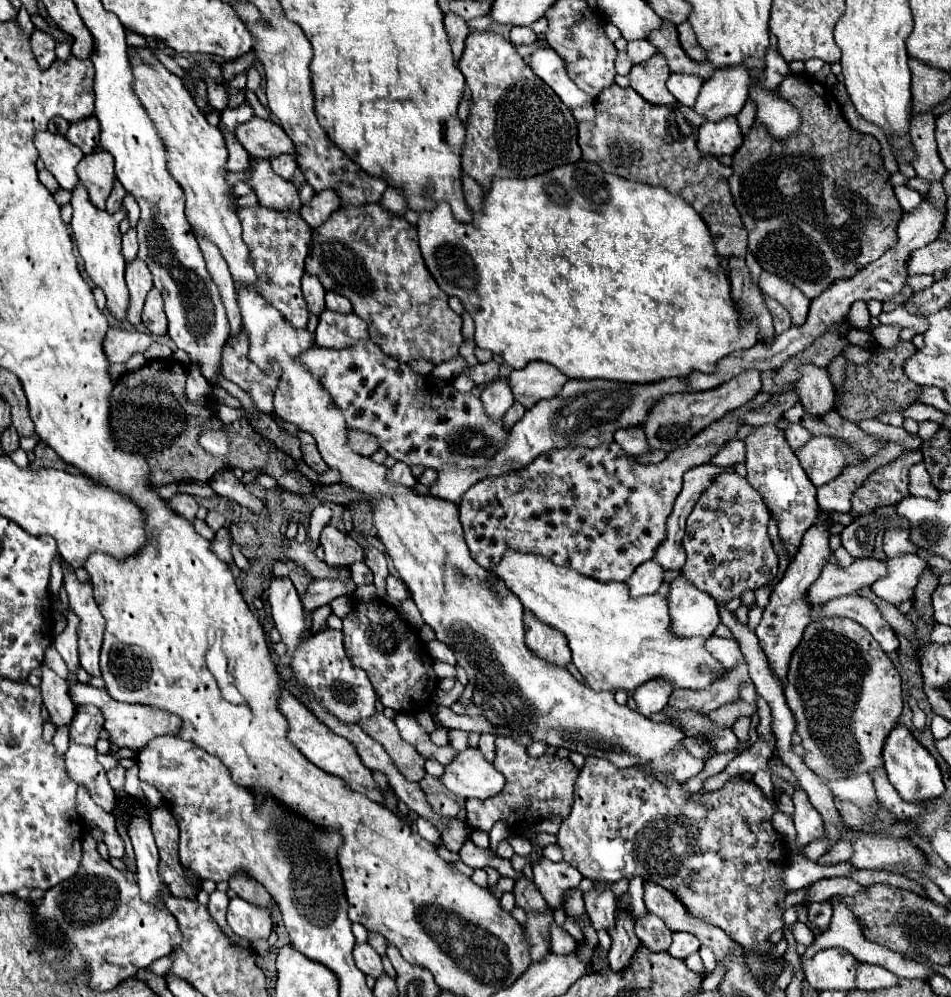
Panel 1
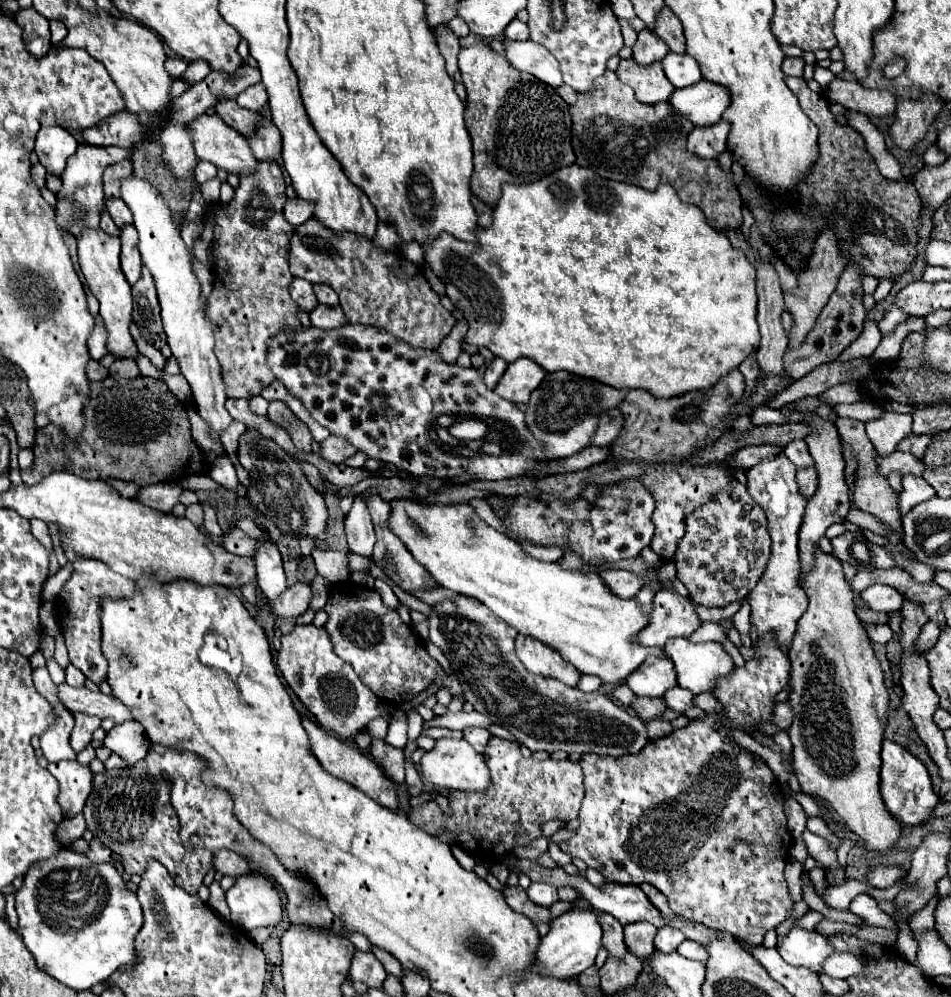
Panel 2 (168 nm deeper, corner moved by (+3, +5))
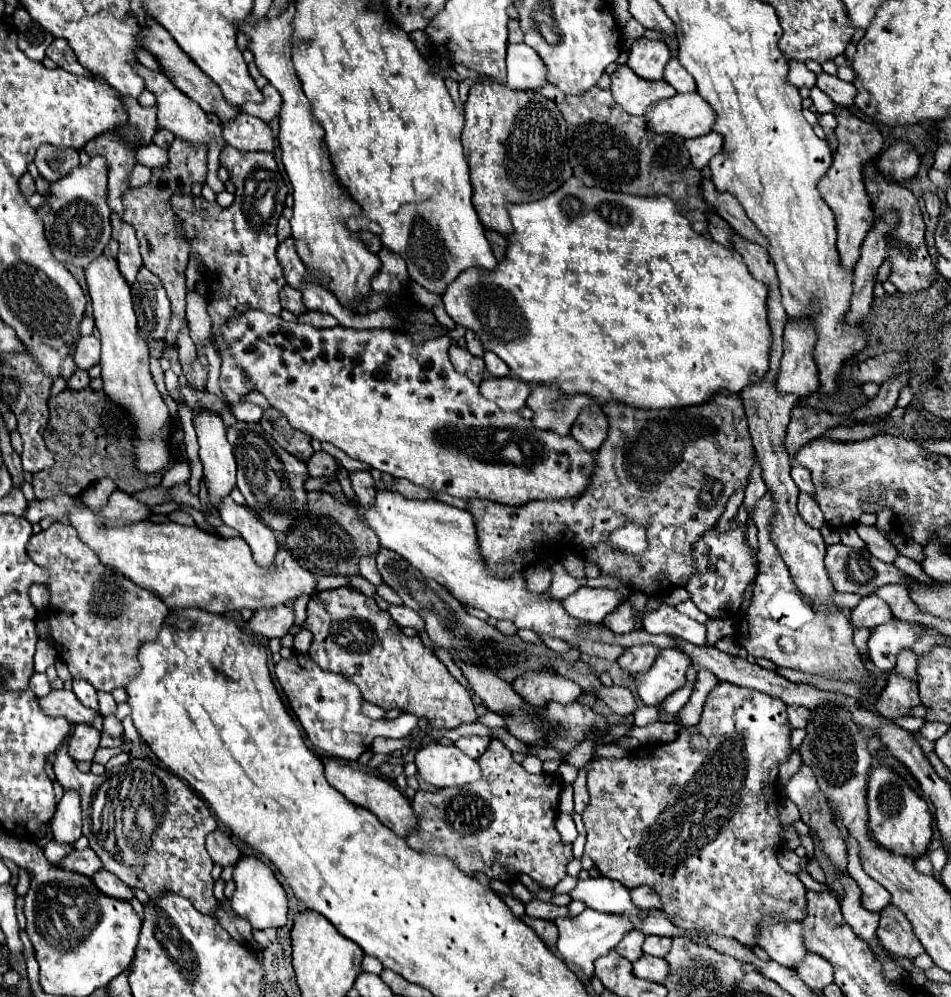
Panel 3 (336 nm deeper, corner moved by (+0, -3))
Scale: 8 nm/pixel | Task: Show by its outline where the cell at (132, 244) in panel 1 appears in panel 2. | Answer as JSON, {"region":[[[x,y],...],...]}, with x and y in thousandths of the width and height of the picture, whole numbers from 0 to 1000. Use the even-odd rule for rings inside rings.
{"region":[[[115,199],[115,201],[110,201],[110,205],[113,205],[113,211],[115,211],[123,229],[140,225],[140,215],[127,199]]]}

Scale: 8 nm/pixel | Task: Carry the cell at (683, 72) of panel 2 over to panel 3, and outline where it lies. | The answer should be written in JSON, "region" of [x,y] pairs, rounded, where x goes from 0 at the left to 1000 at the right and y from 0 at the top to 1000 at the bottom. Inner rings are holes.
{"region":[[[705,58],[705,62],[700,64],[698,70],[698,80],[711,88],[711,92],[732,92],[732,84],[730,78],[723,74],[723,70],[719,70],[713,62],[713,58]]]}

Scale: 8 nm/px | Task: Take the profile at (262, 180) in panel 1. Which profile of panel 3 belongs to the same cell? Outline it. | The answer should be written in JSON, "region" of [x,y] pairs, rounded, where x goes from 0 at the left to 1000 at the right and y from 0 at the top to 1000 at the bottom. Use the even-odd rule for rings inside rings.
{"region":[[[143,62],[143,72],[149,74],[154,90],[160,92],[160,94],[164,96],[166,126],[168,126],[168,128],[179,130],[183,136],[193,138],[193,140],[198,140],[198,142],[204,144],[204,146],[221,144],[221,140],[225,140],[225,138],[227,138],[233,146],[238,146],[238,142],[236,142],[236,138],[233,138],[233,128],[231,128],[231,124],[221,122],[219,116],[217,116],[217,112],[215,112],[206,102],[202,102],[193,92],[189,92],[189,90],[187,90],[187,88],[185,88],[172,74],[160,72],[160,70],[156,70],[154,66],[149,66],[147,62]]]}

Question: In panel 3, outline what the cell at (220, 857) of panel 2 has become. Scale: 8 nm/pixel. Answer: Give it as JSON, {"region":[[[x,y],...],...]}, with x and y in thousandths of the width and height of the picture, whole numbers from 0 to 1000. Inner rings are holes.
{"region":[[[225,832],[219,837],[217,853],[223,859],[223,863],[231,869],[246,869],[252,861],[248,847],[233,832]]]}

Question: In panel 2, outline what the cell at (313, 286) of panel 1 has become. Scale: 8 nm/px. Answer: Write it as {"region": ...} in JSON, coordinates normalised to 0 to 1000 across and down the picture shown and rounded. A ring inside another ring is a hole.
{"region":[[[310,279],[308,285],[306,285],[306,299],[317,307],[317,311],[321,313],[327,313],[335,303],[333,303],[333,297],[329,295],[329,285],[325,281],[317,281],[317,279]]]}

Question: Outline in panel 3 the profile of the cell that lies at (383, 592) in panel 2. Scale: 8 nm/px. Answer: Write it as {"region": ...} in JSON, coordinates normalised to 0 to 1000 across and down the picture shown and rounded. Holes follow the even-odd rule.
{"region":[[[410,608],[408,614],[410,614],[410,618],[412,618],[421,628],[433,628],[433,630],[437,630],[440,634],[446,632],[444,620],[442,620],[433,610],[429,610],[429,608]]]}

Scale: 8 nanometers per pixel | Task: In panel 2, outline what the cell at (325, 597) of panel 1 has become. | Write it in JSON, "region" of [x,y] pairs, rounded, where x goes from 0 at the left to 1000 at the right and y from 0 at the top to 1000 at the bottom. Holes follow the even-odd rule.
{"region":[[[310,584],[304,588],[289,604],[285,604],[285,610],[289,618],[317,618],[329,600],[329,592],[323,584]]]}

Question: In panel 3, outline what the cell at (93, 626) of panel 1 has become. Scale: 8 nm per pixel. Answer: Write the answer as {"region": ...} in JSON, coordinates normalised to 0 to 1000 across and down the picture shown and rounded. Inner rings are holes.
{"region":[[[57,524],[50,532],[36,536],[29,542],[27,552],[34,564],[50,572],[50,584],[46,588],[53,596],[53,640],[57,644],[61,660],[72,668],[74,676],[80,682],[90,682],[101,692],[118,694],[120,690],[130,690],[137,680],[147,674],[147,666],[143,664],[147,646],[164,642],[168,628],[172,626],[179,612],[172,608],[172,604],[168,604],[164,596],[143,588],[137,580],[130,580],[130,576],[122,576],[122,572],[114,572],[114,568],[105,566],[101,562],[101,554],[82,540],[76,528]]]}

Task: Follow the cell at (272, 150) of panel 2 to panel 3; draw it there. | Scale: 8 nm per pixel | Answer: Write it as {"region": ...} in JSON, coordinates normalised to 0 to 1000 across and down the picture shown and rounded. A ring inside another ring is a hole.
{"region":[[[252,114],[248,122],[233,122],[236,126],[236,140],[240,146],[246,146],[254,152],[286,152],[288,150],[288,136],[280,122],[269,116]]]}

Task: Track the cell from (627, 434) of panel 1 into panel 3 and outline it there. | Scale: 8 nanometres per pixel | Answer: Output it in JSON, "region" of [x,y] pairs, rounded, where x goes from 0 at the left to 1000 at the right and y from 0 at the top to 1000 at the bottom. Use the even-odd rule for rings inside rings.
{"region":[[[618,407],[618,411],[610,413],[610,419],[606,419],[606,427],[601,427],[601,437],[618,451],[627,453],[631,445],[635,443],[639,433],[639,421],[631,407]]]}

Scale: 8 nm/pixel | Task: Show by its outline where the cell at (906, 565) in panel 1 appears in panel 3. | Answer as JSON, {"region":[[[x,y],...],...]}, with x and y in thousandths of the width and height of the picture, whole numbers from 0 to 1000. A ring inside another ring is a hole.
{"region":[[[909,598],[904,604],[894,612],[894,628],[896,630],[919,630],[923,626],[930,626],[938,622],[938,614],[930,602],[923,598]]]}

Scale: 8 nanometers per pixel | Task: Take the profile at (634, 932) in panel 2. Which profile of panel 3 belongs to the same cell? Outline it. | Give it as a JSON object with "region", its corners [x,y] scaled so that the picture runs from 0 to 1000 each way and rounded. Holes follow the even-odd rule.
{"region":[[[665,933],[665,935],[660,935],[660,937],[652,943],[652,947],[648,949],[648,955],[650,955],[652,959],[656,959],[658,963],[669,965],[669,961],[673,961],[673,957],[675,957],[677,941],[679,941],[679,939],[677,939],[675,935]]]}

